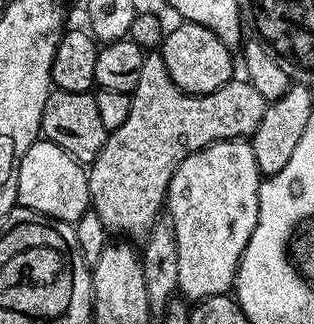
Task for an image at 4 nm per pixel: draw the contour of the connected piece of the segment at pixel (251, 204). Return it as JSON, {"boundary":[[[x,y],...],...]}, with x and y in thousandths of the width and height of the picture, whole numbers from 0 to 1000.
{"boundary":[[[761,429],[752,435],[691,435],[662,454],[650,454],[637,466],[624,466],[611,478],[599,478],[599,491],[586,491],[586,503],[573,503],[573,515],[561,515],[561,528],[541,543],[541,574],[529,593],[525,654],[541,654],[535,673],[538,691],[561,725],[561,787],[573,812],[573,849],[567,852],[570,907],[592,917],[589,926],[605,935],[653,929],[662,917],[704,917],[729,907],[748,889],[758,864],[758,815],[777,787],[777,775],[790,762],[790,738],[803,738],[803,713],[822,698],[822,574],[828,568],[828,537],[815,515],[815,478],[803,478],[803,454],[793,432]]]}

